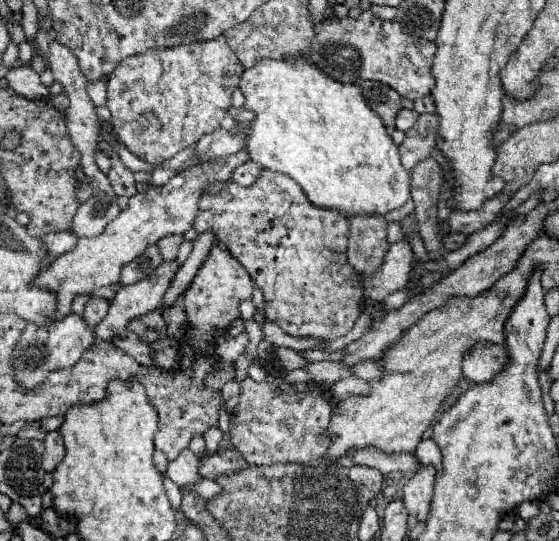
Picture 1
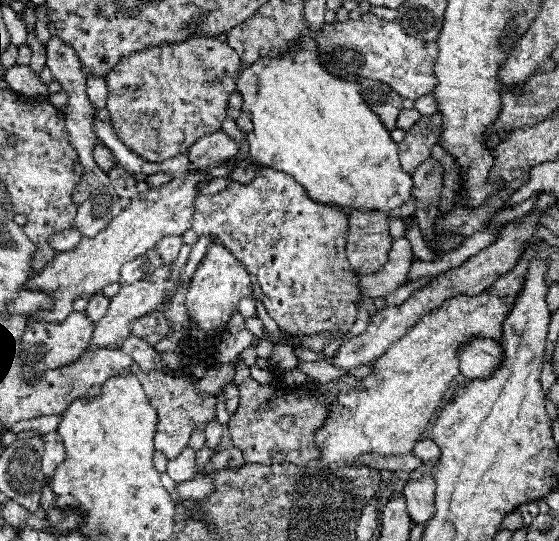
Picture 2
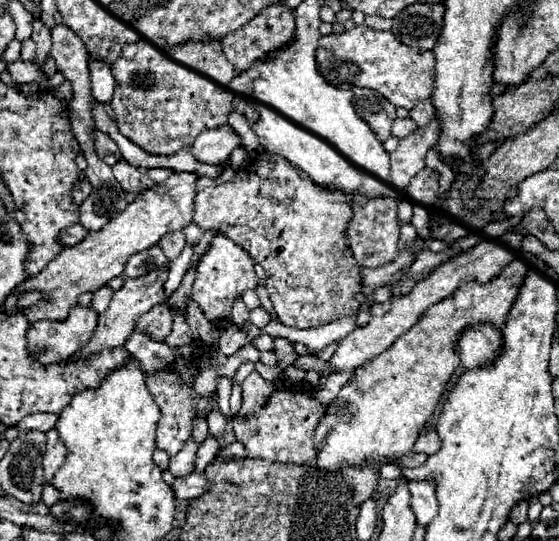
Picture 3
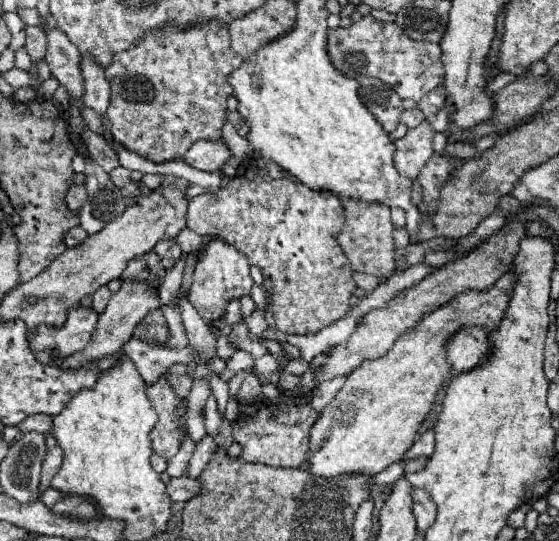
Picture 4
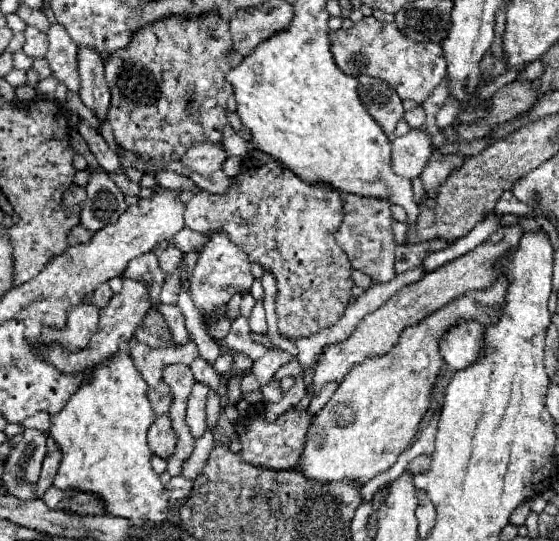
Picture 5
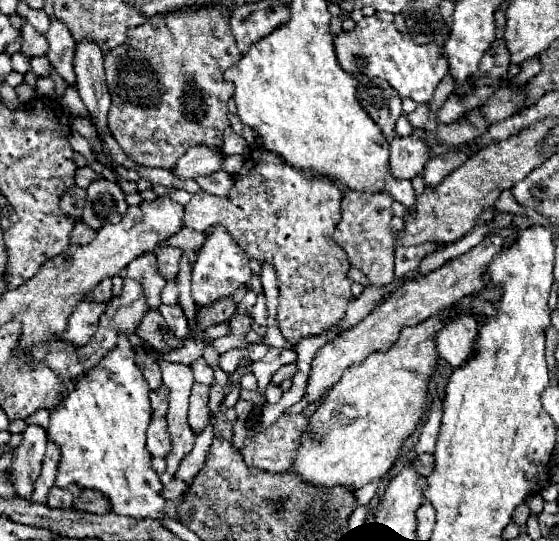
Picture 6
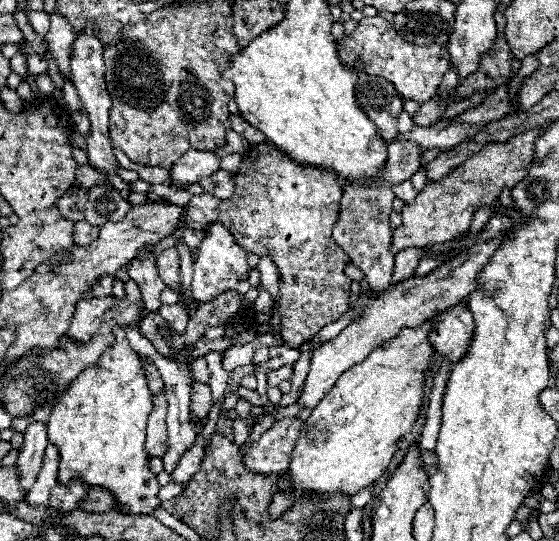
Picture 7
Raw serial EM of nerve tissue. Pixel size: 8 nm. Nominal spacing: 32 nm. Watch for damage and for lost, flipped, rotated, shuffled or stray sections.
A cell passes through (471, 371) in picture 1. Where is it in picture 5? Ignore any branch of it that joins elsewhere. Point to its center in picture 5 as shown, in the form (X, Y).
(460, 346)

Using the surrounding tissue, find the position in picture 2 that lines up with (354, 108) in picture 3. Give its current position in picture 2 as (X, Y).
(361, 98)

